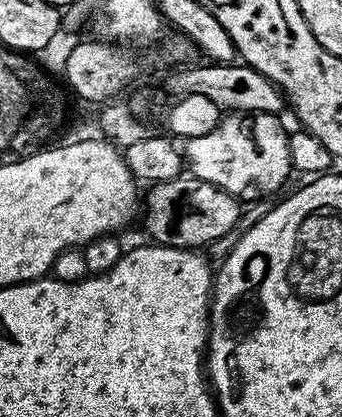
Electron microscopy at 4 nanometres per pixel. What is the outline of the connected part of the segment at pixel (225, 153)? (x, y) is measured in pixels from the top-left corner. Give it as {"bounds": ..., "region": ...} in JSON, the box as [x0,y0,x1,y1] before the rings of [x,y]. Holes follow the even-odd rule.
{"bounds":[183,113,293,203],"region":[[[259,113],[245,120],[237,115],[222,116],[209,134],[184,142],[183,157],[188,172],[245,203],[253,203],[256,197],[271,196],[284,187],[293,169],[289,133],[277,121],[280,120],[276,113]],[[241,121],[245,122],[241,125]]]}

